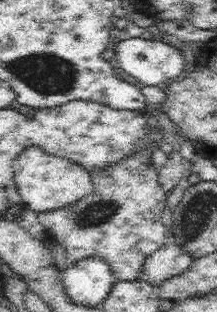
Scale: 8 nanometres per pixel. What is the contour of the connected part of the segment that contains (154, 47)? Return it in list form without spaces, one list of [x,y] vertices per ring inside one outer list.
[[[140,37],[120,41],[114,47],[115,59],[123,74],[133,76],[137,81],[147,86],[158,86],[180,78],[185,69],[185,56],[177,46],[164,43],[162,39],[148,40]]]

